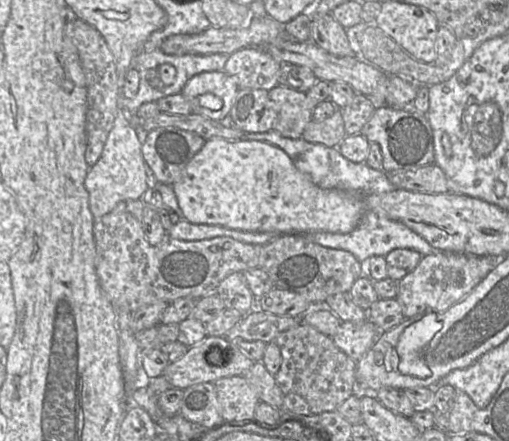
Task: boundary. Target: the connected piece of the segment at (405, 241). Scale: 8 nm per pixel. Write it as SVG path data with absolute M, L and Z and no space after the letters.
M367 210L357 227L347 234L313 232L307 233L306 236L323 247L348 251L361 263L373 256L385 257L394 249L412 249L422 257L441 252L403 223L389 219L383 211Z

